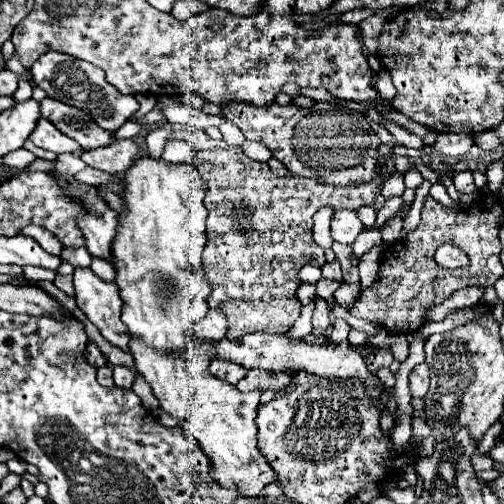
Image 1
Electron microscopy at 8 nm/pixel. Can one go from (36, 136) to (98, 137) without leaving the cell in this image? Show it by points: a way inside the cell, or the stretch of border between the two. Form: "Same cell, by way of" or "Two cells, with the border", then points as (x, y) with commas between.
Two cells, with the border (40, 117), (44, 117), (47, 121), (53, 123), (61, 133), (77, 141), (82, 150)

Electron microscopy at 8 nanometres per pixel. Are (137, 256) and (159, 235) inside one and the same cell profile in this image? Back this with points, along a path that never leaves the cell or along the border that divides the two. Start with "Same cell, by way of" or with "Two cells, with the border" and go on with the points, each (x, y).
Same cell, by way of (148, 245)

